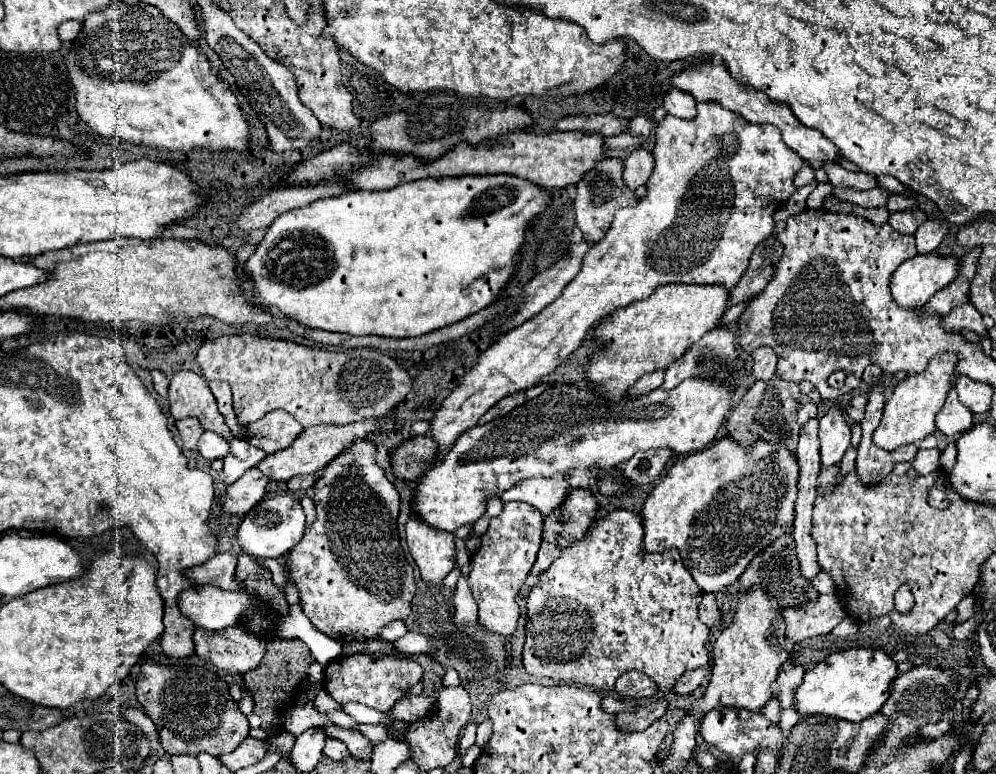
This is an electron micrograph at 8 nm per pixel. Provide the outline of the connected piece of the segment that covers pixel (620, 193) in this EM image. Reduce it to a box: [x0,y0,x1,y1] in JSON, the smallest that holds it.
[574,158,638,242]

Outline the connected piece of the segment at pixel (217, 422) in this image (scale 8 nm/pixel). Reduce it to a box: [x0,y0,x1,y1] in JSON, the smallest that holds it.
[170,372,232,440]

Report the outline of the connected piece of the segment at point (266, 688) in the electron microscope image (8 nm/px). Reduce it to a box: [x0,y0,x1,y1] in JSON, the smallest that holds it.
[244,638,314,728]

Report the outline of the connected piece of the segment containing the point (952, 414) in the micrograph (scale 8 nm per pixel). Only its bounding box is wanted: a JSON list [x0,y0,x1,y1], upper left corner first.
[936,388,972,438]

